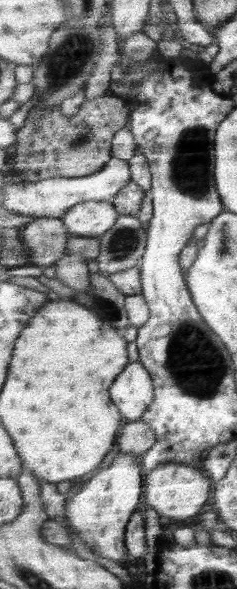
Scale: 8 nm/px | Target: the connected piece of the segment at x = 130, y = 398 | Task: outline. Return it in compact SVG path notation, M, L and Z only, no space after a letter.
M141 361L130 362L112 388L113 401L127 421L140 421L156 402L153 373Z

